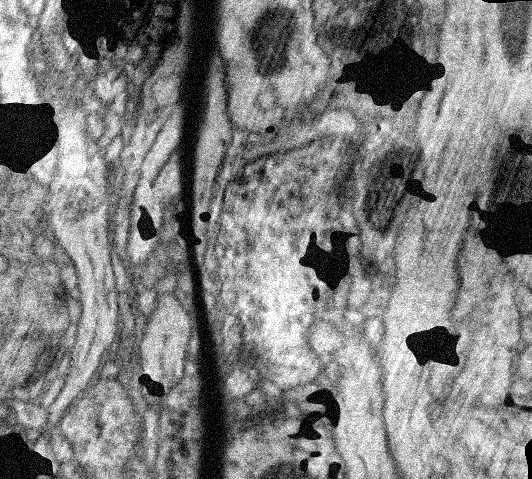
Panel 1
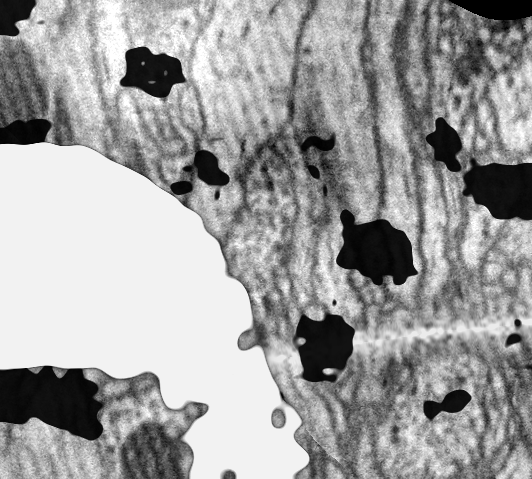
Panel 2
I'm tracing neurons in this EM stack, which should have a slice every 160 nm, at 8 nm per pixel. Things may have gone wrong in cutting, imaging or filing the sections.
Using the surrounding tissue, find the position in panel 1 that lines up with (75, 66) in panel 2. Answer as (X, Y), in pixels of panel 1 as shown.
(461, 100)

